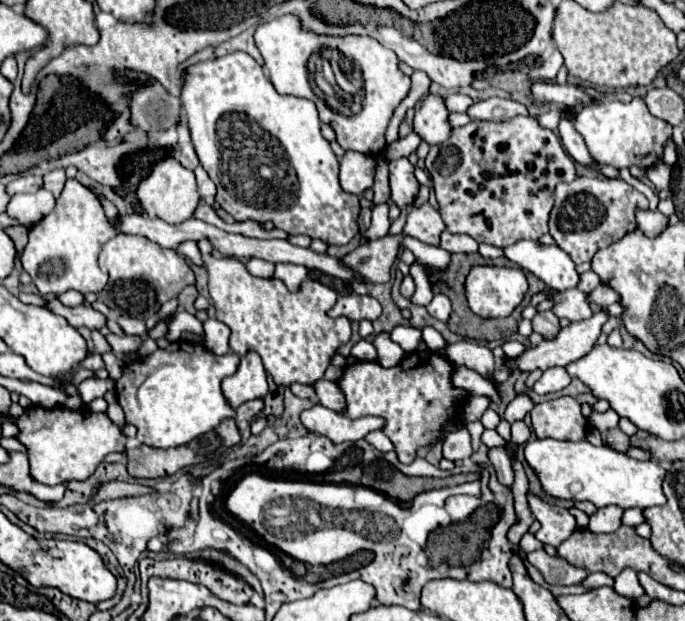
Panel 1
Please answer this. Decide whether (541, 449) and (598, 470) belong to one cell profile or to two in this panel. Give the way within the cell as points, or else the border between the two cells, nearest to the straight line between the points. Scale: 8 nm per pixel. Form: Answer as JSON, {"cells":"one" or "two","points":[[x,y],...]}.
{"cells":"one","points":[[568,469]]}

